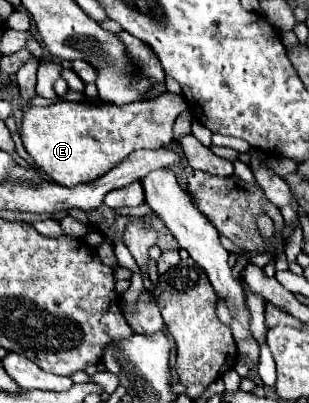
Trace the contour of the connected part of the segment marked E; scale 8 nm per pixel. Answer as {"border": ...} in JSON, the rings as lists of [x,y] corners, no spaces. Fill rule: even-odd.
{"border":[[[164,92],[154,100],[142,100],[124,106],[106,102],[58,100],[50,106],[30,106],[24,112],[20,136],[32,160],[54,182],[72,188],[104,176],[134,150],[164,148],[172,144],[174,120],[186,108],[186,100],[170,92]]]}

